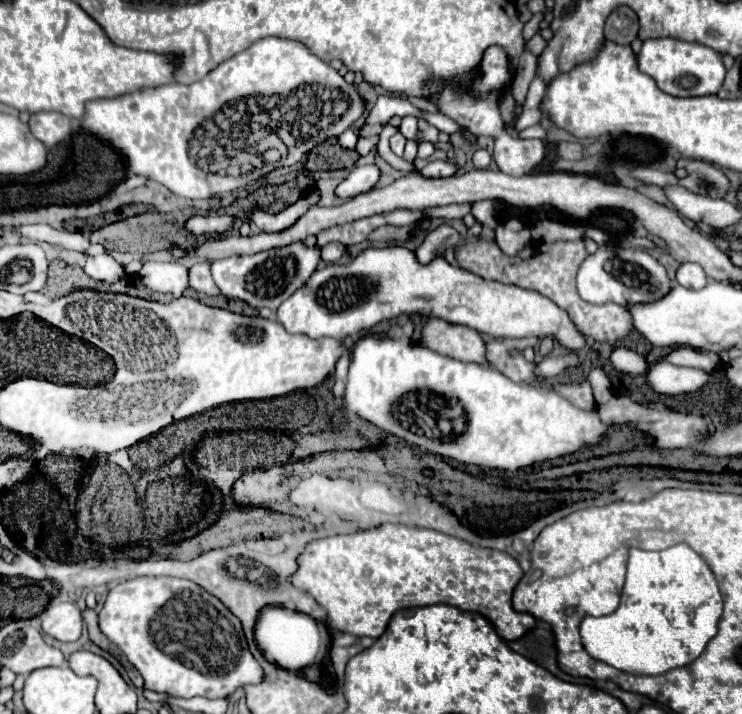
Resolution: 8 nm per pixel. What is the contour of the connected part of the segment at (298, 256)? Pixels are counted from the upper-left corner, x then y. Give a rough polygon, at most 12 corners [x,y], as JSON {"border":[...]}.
{"border":[[298,241],[210,265],[224,297],[276,311],[320,251]]}

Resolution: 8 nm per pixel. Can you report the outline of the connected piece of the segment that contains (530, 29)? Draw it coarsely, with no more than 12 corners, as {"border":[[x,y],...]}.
{"border":[[542,13],[532,15],[524,25],[524,39],[538,33],[538,25],[544,19]]}

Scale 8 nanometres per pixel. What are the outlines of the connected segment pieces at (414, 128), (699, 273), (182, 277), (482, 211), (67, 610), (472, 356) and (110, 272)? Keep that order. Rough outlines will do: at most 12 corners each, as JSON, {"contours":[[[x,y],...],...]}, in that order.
{"contours":[[[405,116],[400,131],[407,140],[416,141],[418,119]],[[684,263],[676,281],[688,289],[702,289],[708,283],[700,265]],[[146,263],[142,283],[158,293],[182,295],[188,267]],[[476,201],[472,215],[494,229],[494,201]],[[50,601],[42,631],[78,641],[82,615],[76,603]],[[428,319],[418,345],[458,361],[486,365],[482,335]],[[110,255],[88,257],[84,271],[116,283],[124,269]]]}

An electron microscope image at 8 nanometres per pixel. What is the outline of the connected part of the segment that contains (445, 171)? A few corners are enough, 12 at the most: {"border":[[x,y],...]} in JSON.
{"border":[[432,161],[420,173],[424,177],[452,177],[454,161]]}

